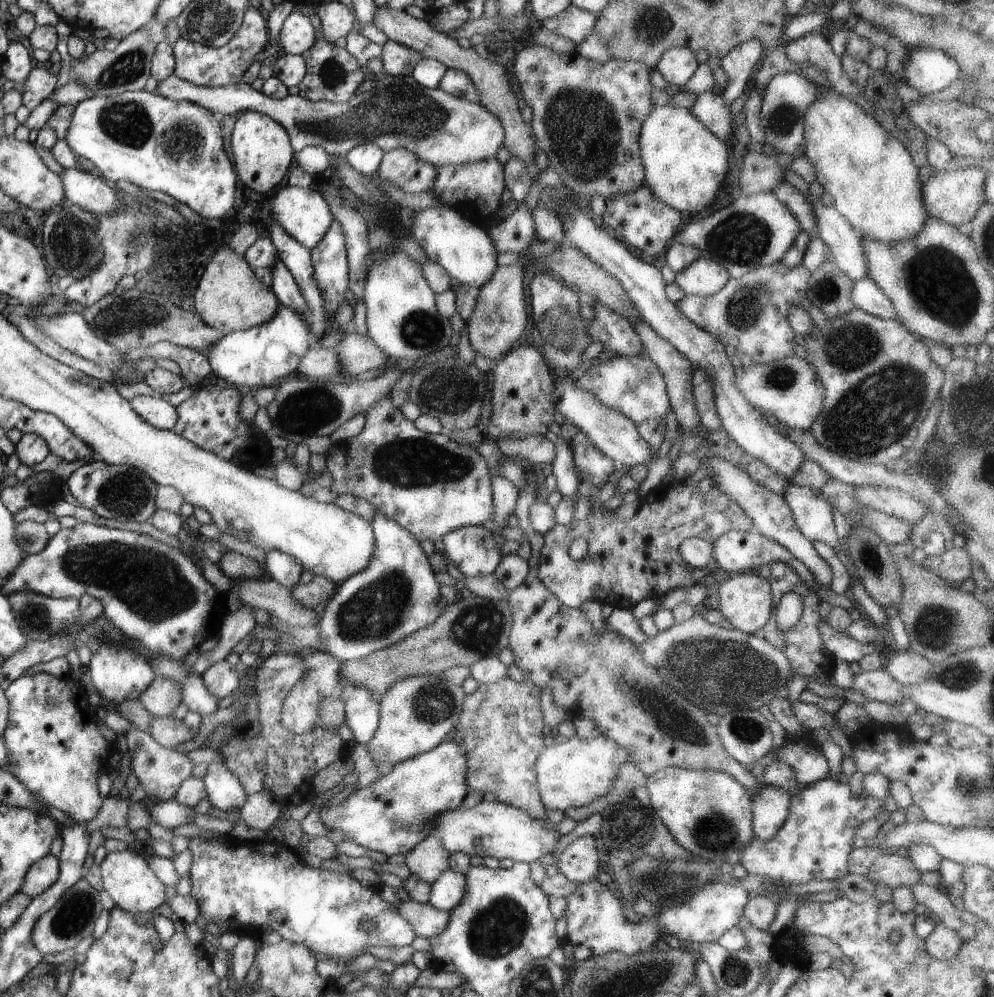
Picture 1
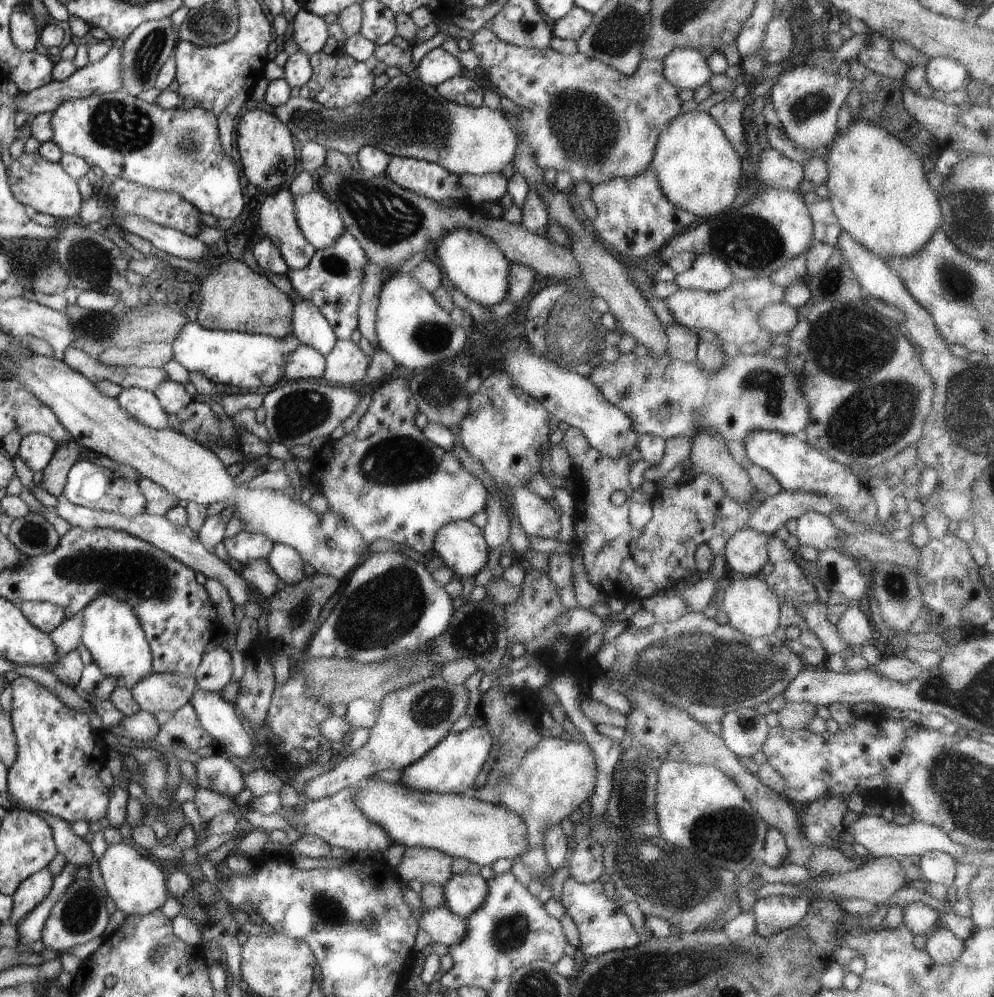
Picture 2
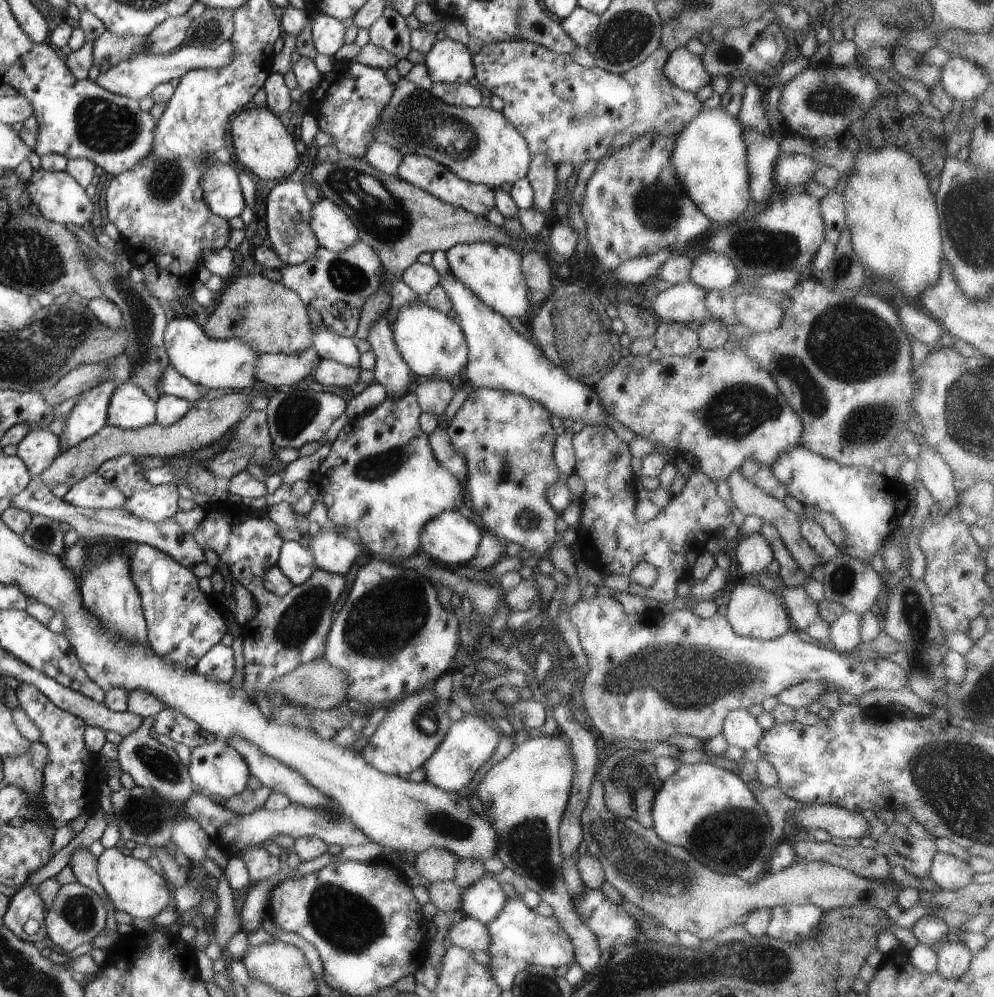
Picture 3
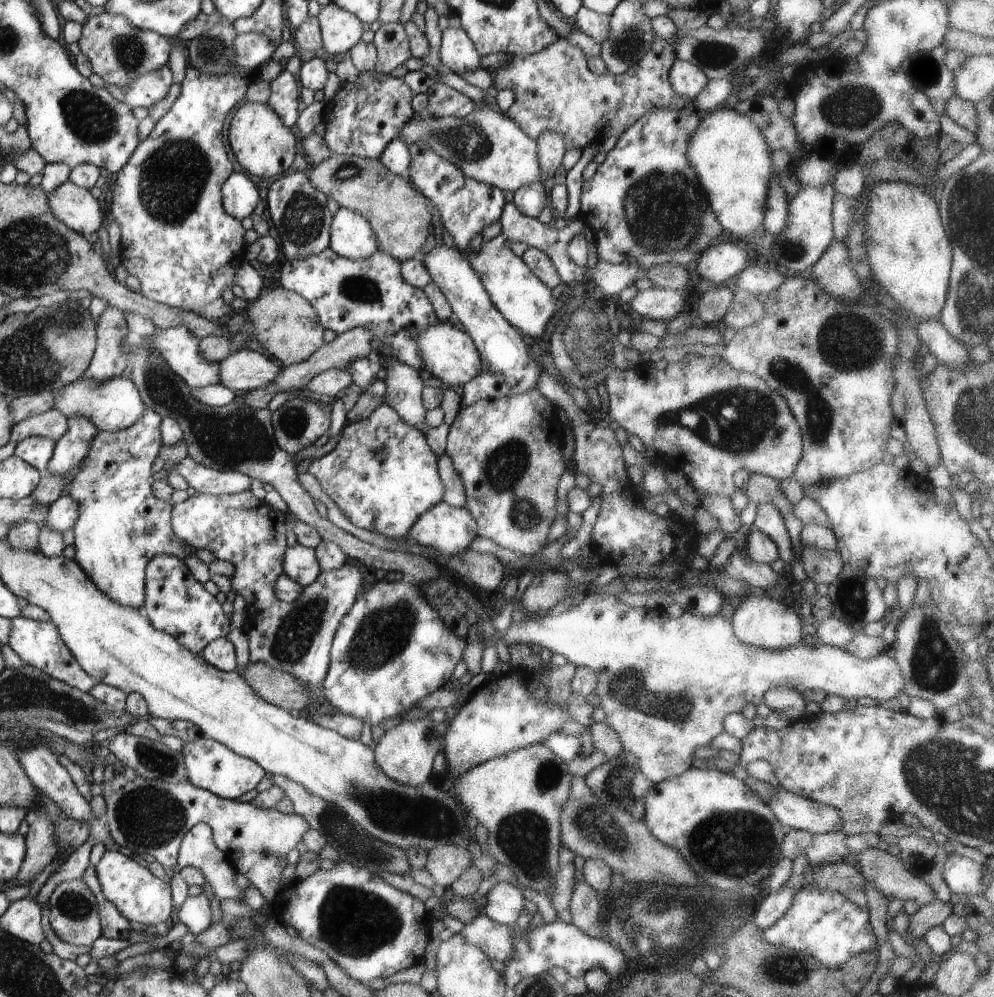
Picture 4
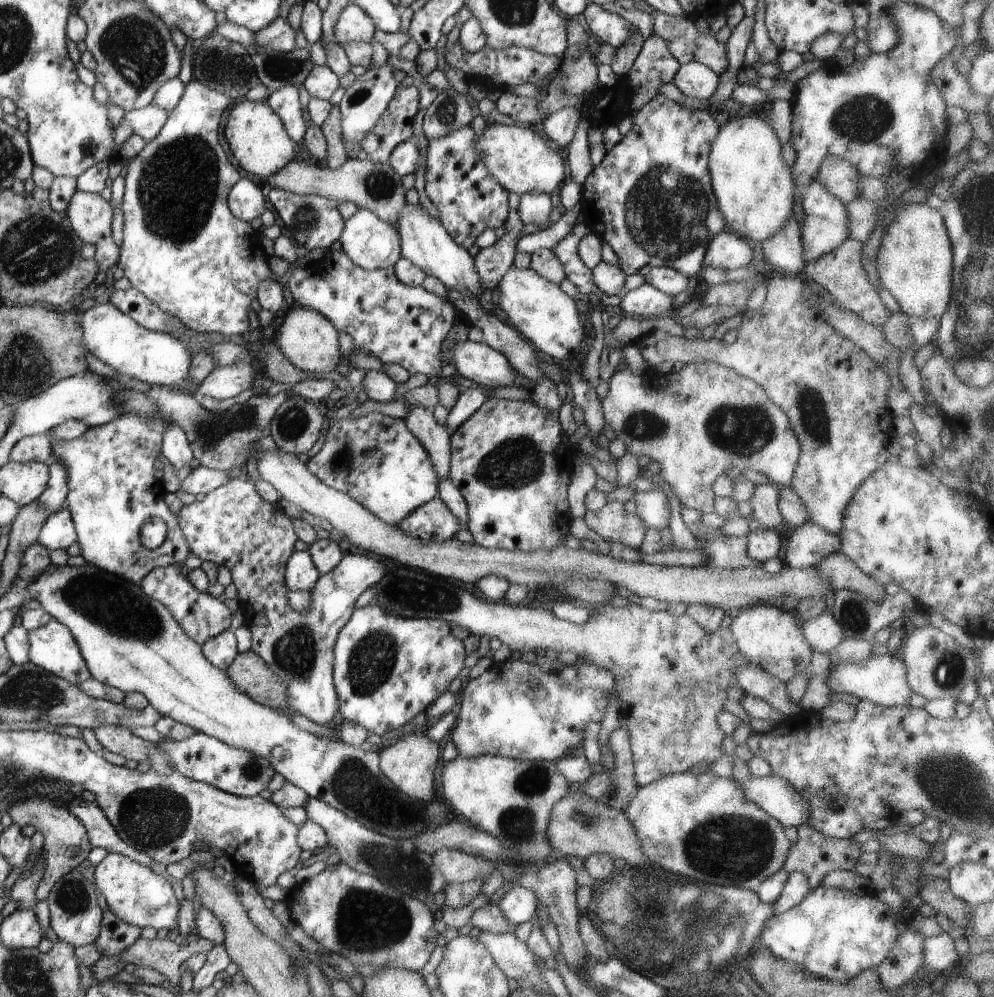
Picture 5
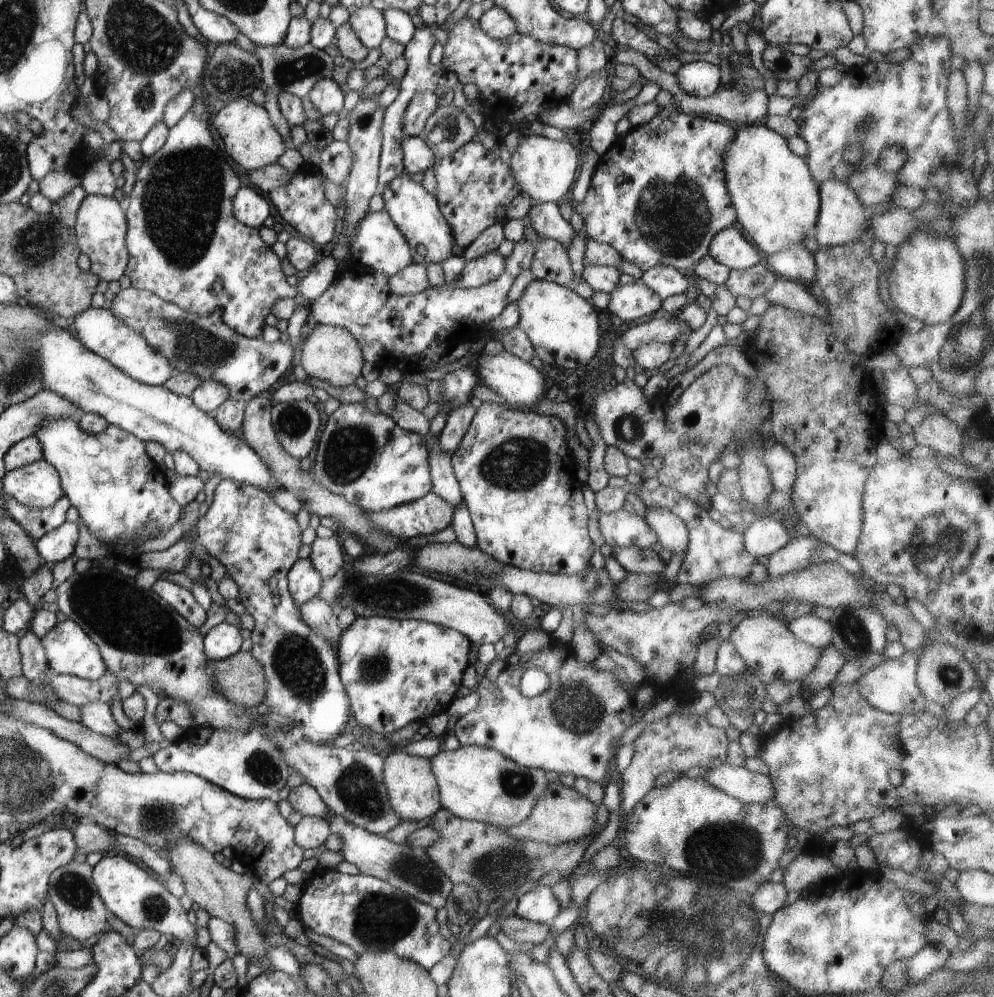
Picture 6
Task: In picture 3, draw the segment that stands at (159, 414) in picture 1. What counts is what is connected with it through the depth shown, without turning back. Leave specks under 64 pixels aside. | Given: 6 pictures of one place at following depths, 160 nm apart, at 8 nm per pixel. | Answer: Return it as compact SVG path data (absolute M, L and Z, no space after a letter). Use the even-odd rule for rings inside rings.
M131 381L118 383L107 409L107 425L122 429L140 429L154 425L157 403Z

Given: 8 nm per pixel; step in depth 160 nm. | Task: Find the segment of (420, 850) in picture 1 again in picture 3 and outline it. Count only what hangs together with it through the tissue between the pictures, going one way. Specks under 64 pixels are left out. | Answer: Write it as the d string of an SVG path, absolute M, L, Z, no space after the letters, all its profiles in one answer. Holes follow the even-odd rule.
M430 848L417 854L414 866L420 876L424 876L430 883L436 883L454 881L458 862L458 856L450 850Z

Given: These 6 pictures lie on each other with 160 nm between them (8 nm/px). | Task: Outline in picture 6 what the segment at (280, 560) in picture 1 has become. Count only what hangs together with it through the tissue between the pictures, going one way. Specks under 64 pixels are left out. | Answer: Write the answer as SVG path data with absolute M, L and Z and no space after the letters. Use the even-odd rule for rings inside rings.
M309 558L297 559L288 571L287 587L298 606L318 595L322 585L322 575Z

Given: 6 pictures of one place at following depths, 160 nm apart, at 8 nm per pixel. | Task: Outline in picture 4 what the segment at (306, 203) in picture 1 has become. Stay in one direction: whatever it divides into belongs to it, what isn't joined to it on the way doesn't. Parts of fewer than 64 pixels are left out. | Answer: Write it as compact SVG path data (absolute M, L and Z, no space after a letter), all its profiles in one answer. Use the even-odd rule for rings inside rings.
M344 207L333 215L329 248L338 256L350 260L366 260L380 252L368 218Z

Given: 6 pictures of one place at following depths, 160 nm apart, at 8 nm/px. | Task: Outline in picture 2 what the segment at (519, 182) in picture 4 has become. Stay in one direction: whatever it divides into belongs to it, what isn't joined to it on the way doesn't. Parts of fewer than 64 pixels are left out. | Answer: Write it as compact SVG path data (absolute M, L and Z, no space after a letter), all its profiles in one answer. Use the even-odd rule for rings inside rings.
M405 73L396 76L396 78L390 79L390 82L384 86L381 90L376 90L370 98L366 98L366 100L362 100L362 102L358 102L358 104L352 104L352 106L348 106L348 108L324 108L322 104L318 104L313 102L312 100L298 97L290 98L286 104L282 104L282 106L276 106L276 108L271 108L267 105L268 110L272 111L274 116L278 116L280 122L282 122L292 136L296 136L296 140L304 145L304 142L318 142L320 146L324 146L327 150L336 150L337 152L342 152L346 155L356 154L360 148L364 146L372 146L373 148L378 148L383 152L386 152L390 157L398 156L398 157L409 157L412 159L422 159L426 160L430 163L438 164L441 168L444 168L447 172L454 174L456 176L462 176L462 174L470 174L470 176L484 176L484 174L494 173L494 174L502 174L502 171L508 164L514 164L514 158L518 156L518 136L514 131L512 124L508 122L508 118L506 118L505 114L498 110L491 110L487 107L470 107L467 105L460 105L456 103L452 103L451 101L445 100L442 96L438 95L438 92L432 86L427 86L423 84L418 78L408 77Z

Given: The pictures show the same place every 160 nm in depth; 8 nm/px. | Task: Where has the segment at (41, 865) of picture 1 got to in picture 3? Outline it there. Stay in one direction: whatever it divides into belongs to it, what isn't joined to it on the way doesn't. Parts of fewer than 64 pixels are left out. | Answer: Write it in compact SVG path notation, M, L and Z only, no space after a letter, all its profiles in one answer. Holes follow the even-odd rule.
M34 884L20 888L11 899L7 915L2 916L3 924L21 940L39 948L45 946L48 939L44 928L44 902Z

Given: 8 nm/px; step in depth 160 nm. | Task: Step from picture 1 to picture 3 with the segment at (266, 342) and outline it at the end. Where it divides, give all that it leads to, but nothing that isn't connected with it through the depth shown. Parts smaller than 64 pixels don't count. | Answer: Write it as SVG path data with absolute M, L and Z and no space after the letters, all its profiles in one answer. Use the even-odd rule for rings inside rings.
M171 315L163 333L163 340L170 365L193 384L227 392L259 390L256 382L259 355L244 340L214 340L198 322L177 315Z

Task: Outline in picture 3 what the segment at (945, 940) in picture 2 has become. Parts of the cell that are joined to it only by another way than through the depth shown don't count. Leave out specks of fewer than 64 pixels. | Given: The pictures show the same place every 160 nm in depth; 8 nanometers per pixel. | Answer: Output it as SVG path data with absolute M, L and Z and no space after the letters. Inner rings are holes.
M950 937L944 941L944 944L940 944L936 952L938 954L937 972L948 980L962 978L972 964L972 952L954 937Z

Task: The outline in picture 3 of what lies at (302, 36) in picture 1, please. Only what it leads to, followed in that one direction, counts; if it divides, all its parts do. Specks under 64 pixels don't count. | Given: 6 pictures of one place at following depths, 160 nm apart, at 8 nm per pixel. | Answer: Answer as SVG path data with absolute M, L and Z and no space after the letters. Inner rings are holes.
M308 4L307 9L309 16L314 15L314 20L312 20L312 44L319 54L328 55L334 60L336 52L344 46L345 30L346 26L342 24L342 20L336 20L328 14L322 14L314 4Z

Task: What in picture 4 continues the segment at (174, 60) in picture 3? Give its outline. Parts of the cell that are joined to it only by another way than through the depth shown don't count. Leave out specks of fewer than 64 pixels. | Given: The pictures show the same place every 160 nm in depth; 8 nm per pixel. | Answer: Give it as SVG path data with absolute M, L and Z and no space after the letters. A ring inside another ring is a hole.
M239 32L234 40L234 46L232 46L232 50L234 50L232 66L234 68L255 69L265 61L272 59L278 46L278 44L272 44L262 34ZM169 64L159 71L150 72L146 76L140 76L140 80L132 80L128 88L124 88L124 102L132 110L137 107L150 108L168 96L168 92L174 84L173 74Z

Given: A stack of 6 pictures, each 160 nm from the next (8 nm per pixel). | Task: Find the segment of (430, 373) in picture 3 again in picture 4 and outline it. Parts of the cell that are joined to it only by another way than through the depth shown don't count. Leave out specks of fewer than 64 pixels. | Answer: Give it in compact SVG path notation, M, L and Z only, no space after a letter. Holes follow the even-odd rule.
M448 321L436 322L424 328L418 336L418 348L424 369L446 386L452 387L454 384L462 386L482 372L482 358L476 351L472 338L466 332L451 326Z

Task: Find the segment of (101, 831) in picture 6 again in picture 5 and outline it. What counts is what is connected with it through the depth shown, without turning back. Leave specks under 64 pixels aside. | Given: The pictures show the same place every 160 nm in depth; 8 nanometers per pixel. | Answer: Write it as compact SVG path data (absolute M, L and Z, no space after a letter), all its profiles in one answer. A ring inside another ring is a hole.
M42 794L10 804L7 812L13 822L20 825L21 828L30 824L36 830L40 830L45 838L43 848L45 867L35 895L38 901L47 900L52 887L62 876L68 874L72 869L78 869L83 863L87 863L88 854L94 847L88 838L86 827L68 809L56 806L52 799Z

